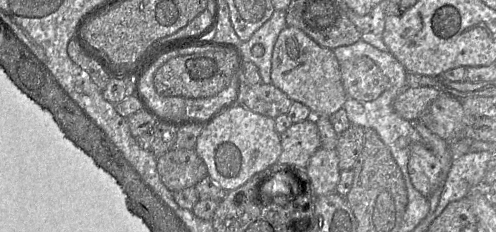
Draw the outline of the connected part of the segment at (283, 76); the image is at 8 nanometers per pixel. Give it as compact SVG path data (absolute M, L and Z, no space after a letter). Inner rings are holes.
M286 26L274 44L271 60L271 82L292 101L306 105L314 116L330 117L344 107L347 99L340 62L331 49L321 47L302 30Z

